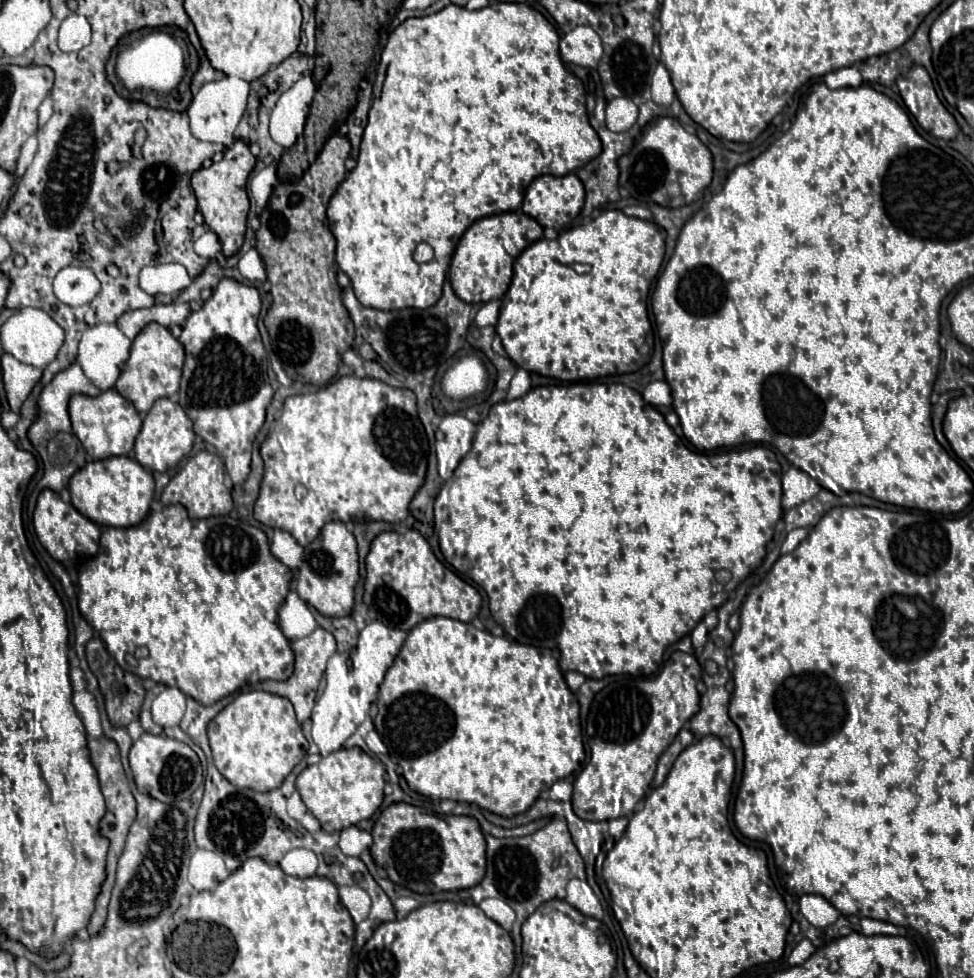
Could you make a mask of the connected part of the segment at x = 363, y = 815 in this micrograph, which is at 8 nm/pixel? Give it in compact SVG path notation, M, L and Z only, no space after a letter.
M359 747L339 749L323 757L319 763L303 769L297 777L297 791L301 793L307 809L319 819L323 831L333 833L369 819L381 807L385 787L383 775L385 767L377 757L365 753Z

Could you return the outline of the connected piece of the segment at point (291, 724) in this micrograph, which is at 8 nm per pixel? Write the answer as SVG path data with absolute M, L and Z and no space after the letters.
M241 691L227 707L223 707L209 721L207 735L209 735L209 745L213 751L213 763L219 769L219 773L233 785L249 787L255 791L277 789L307 753L307 739L301 731L301 725L295 719L295 709L291 701L267 691Z

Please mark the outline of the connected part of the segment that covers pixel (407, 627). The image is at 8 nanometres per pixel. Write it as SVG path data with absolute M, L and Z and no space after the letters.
M409 529L405 535L395 531L379 533L371 541L365 557L365 571L367 577L363 601L369 609L369 617L385 623L387 627L409 633L417 623L435 615L467 623L479 613L479 591L457 577L451 569L445 569L417 529Z

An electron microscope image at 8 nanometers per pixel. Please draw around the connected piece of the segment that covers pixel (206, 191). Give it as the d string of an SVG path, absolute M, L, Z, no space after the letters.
M235 141L233 147L225 149L223 159L211 163L211 167L201 167L191 175L191 187L195 191L199 211L205 217L205 225L209 231L217 233L219 241L223 243L223 253L229 257L237 253L243 245L245 237L245 223L249 213L249 197L245 191L247 177L251 169L255 167L255 155L249 151L249 145L245 141Z

